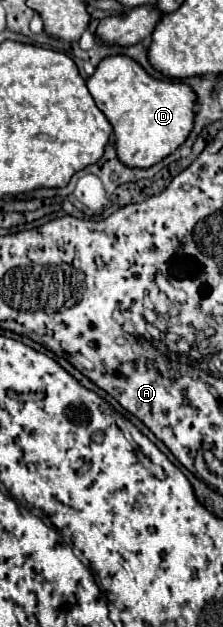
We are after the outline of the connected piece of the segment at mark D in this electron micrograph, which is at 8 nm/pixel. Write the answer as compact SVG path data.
M125 55L105 57L87 79L87 89L107 117L115 135L115 151L125 167L147 169L171 155L193 129L193 89L185 83L155 79Z

